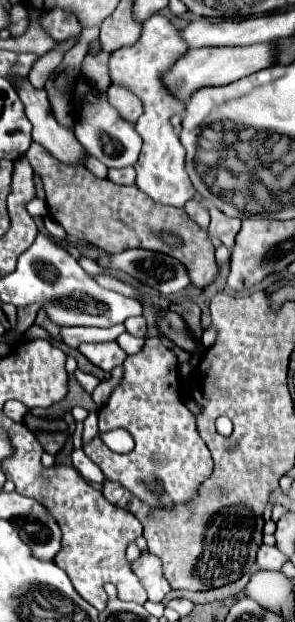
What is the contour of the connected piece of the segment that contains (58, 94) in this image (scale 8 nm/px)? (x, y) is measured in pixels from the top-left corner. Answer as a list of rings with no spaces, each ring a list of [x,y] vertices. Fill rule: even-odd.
[[[100,26],[84,28],[78,44],[70,52],[66,52],[62,66],[46,82],[46,92],[52,104],[54,118],[66,128],[70,128],[72,124],[72,84],[80,76],[80,64],[88,54],[88,42],[96,40],[98,34],[100,34]]]

